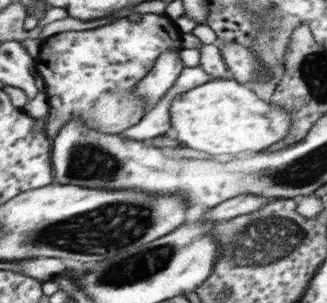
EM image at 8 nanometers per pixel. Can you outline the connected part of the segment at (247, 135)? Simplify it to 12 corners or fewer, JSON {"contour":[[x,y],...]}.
{"contour":[[214,79],[170,104],[171,135],[208,154],[284,140],[293,115]]}

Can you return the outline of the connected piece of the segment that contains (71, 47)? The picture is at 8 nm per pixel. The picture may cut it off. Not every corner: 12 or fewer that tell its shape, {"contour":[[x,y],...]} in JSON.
{"contour":[[168,16],[44,39],[54,137],[72,118],[119,134],[147,112],[137,86],[182,49]]}

